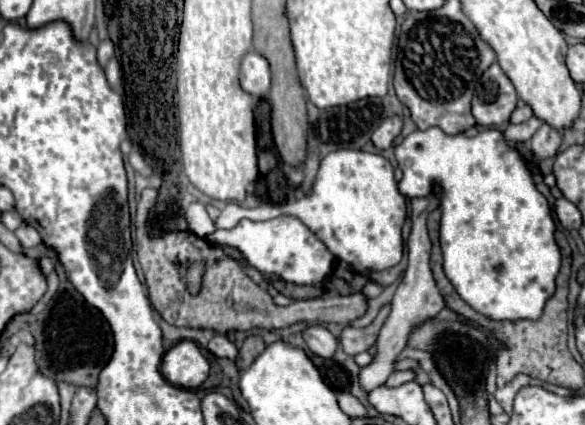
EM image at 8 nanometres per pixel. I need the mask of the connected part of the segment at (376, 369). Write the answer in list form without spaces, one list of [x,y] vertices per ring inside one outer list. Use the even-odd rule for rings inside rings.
[[[436,197],[412,199],[412,233],[408,237],[408,269],[406,269],[406,273],[404,273],[404,277],[402,277],[402,281],[394,293],[392,311],[380,329],[380,335],[376,341],[378,353],[374,357],[374,363],[360,371],[360,385],[366,391],[372,391],[374,387],[386,383],[388,375],[394,371],[394,359],[408,345],[410,333],[416,327],[420,327],[420,323],[424,323],[426,319],[432,319],[434,315],[438,315],[444,309],[444,299],[438,293],[432,271],[430,271],[430,239],[428,239],[428,231],[426,231],[426,217],[436,207],[438,207]]]

